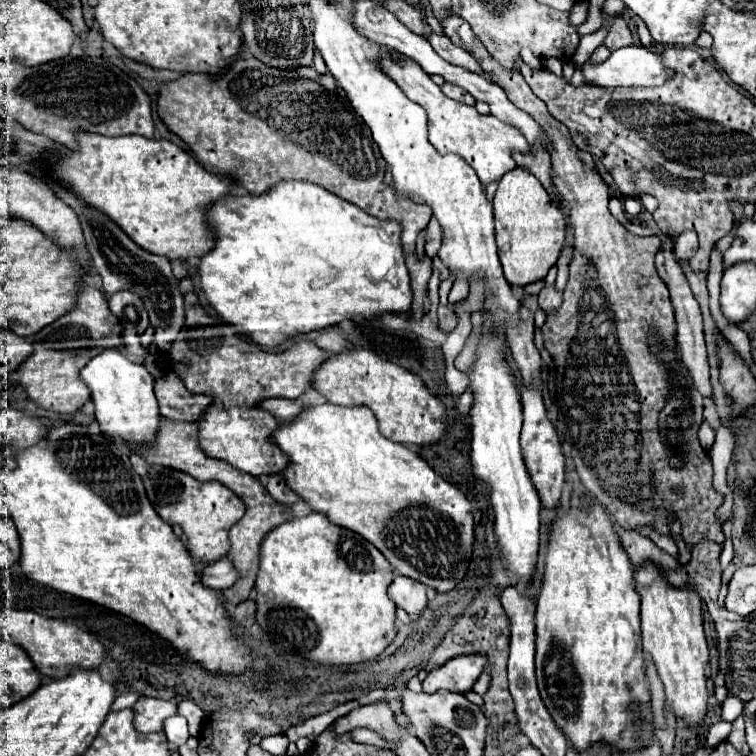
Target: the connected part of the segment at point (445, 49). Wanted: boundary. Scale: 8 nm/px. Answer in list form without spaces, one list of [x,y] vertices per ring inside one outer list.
[[[430,33],[428,41],[430,41],[430,45],[434,47],[434,51],[436,51],[444,61],[448,61],[448,63],[452,63],[452,65],[466,67],[466,69],[470,69],[470,71],[476,71],[478,75],[484,75],[484,77],[490,81],[490,75],[484,73],[484,71],[480,71],[480,65],[478,65],[478,63],[476,63],[464,49],[456,47],[446,35]]]

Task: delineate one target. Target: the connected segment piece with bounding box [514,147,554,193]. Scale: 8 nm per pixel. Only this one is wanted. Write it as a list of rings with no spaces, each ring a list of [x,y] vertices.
[[[534,147],[534,155],[522,155],[520,151],[514,151],[514,161],[518,163],[518,167],[530,169],[532,175],[536,175],[550,193],[554,191],[552,177],[550,177],[550,155],[546,155],[542,147]]]

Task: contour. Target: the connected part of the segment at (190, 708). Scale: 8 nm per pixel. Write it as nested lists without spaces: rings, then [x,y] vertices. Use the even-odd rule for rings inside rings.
[[[180,701],[178,703],[178,713],[186,717],[188,727],[190,727],[190,735],[198,735],[202,725],[204,725],[204,711],[194,703],[194,701]]]

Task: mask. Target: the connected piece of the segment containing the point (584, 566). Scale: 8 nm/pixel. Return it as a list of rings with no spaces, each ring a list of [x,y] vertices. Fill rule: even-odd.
[[[574,501],[568,509],[558,509],[558,519],[546,543],[544,581],[536,603],[536,677],[550,717],[578,753],[594,743],[606,743],[618,751],[640,751],[656,739],[650,689],[644,675],[640,595],[632,585],[632,575],[634,569],[618,541],[614,521],[602,505],[594,503],[590,511],[584,511]]]

